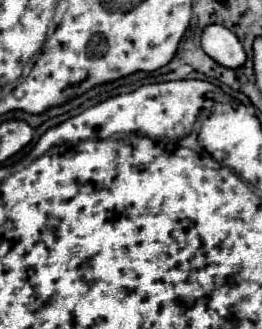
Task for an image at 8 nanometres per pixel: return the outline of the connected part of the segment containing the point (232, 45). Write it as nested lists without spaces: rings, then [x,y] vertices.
[[[209,25],[203,31],[201,47],[211,59],[215,59],[223,67],[239,69],[245,63],[245,51],[239,43],[237,35],[223,25]]]

